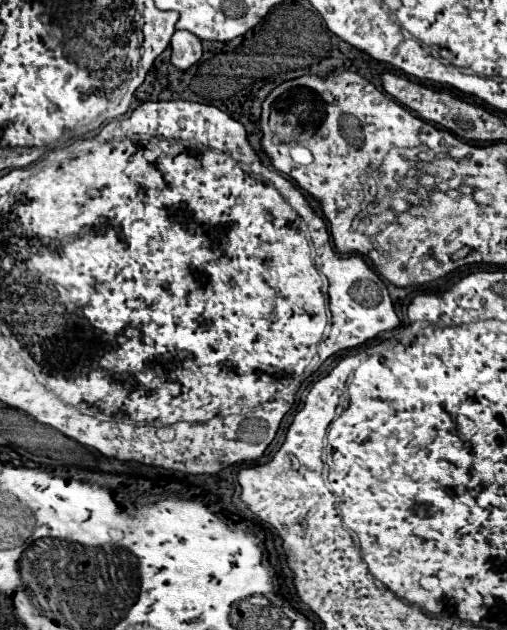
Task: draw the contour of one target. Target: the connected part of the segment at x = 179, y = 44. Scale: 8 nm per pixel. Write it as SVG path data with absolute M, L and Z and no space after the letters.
M175 30L171 40L171 64L179 70L187 70L193 66L203 54L201 40L187 30Z

